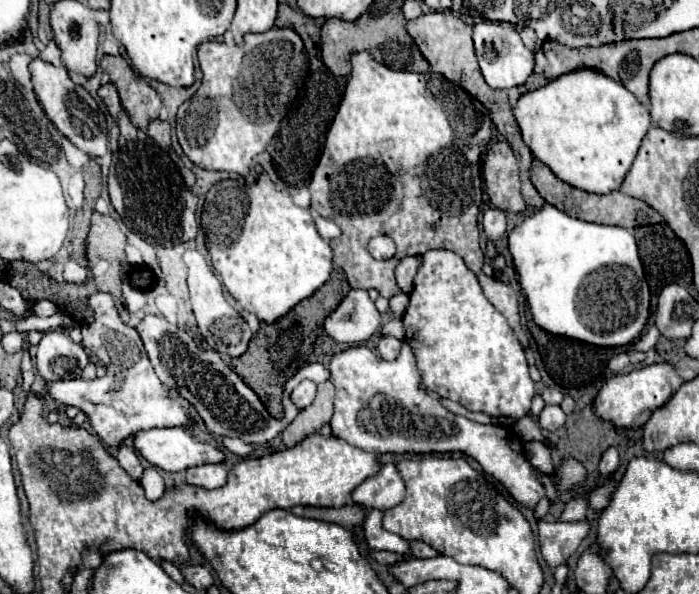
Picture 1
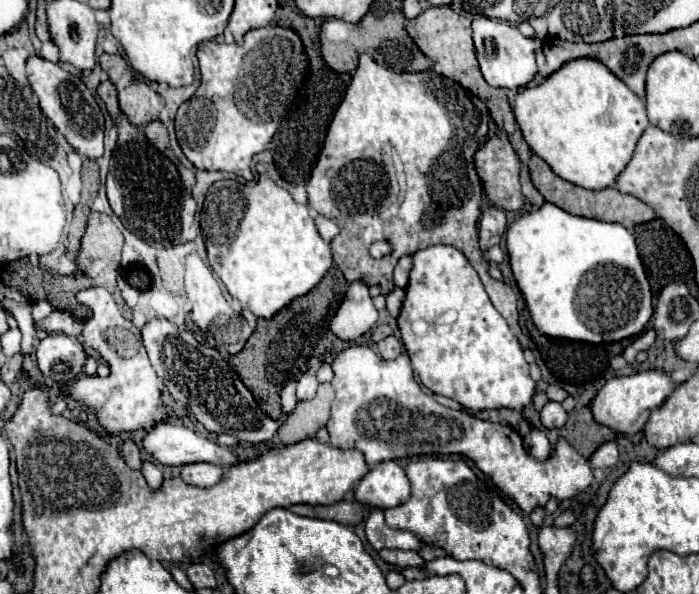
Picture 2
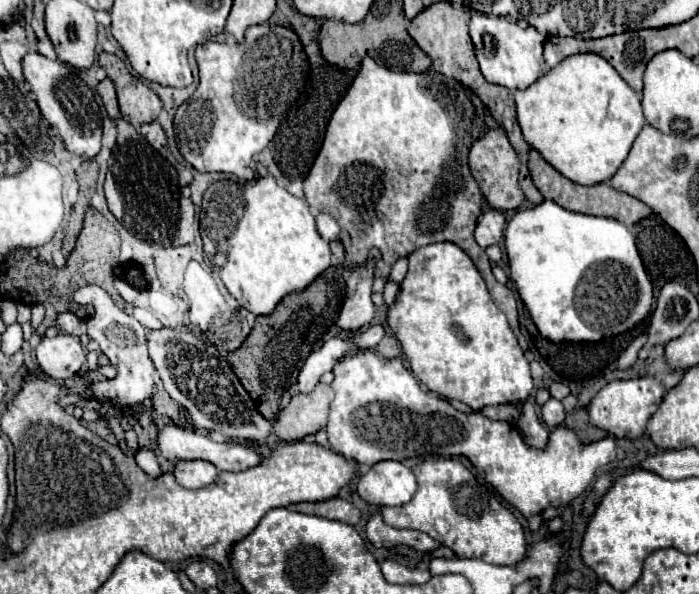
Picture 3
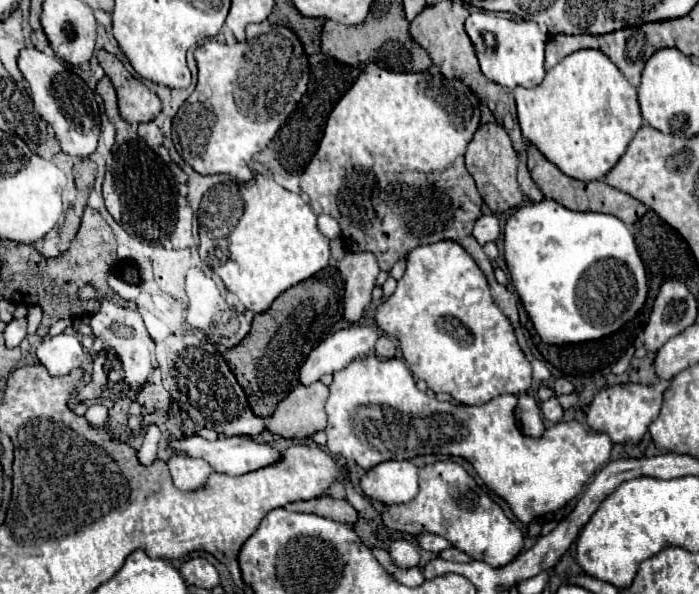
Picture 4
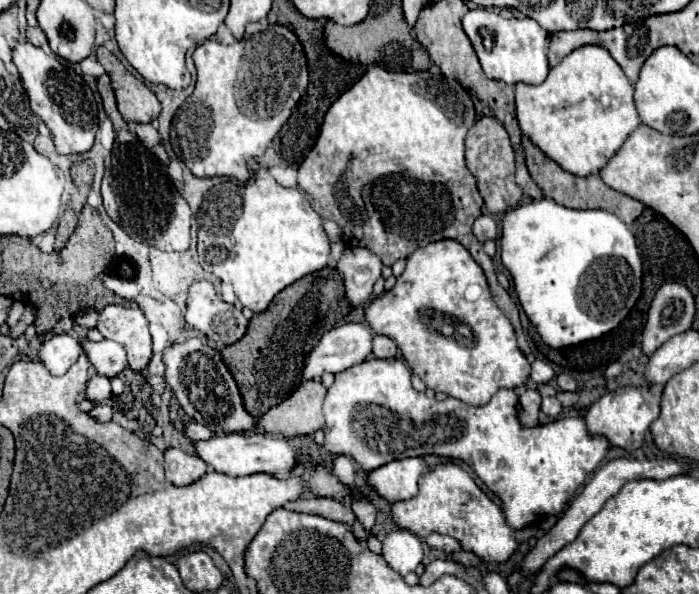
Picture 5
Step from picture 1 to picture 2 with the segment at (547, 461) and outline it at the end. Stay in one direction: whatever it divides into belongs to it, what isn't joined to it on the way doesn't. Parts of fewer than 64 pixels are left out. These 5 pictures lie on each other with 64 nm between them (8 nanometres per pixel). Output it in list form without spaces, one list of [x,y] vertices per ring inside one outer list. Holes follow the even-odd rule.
[[[532,428],[530,436],[524,436],[524,444],[526,444],[528,452],[538,460],[546,460],[550,456],[550,442],[548,442],[548,436],[544,430]]]

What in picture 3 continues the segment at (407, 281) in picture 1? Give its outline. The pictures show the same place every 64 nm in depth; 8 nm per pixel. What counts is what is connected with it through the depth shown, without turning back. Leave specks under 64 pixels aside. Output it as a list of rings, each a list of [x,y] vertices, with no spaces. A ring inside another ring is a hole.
[[[400,258],[394,266],[392,266],[392,272],[390,272],[390,280],[394,280],[396,284],[400,284],[406,276],[406,270],[408,270],[408,258]]]

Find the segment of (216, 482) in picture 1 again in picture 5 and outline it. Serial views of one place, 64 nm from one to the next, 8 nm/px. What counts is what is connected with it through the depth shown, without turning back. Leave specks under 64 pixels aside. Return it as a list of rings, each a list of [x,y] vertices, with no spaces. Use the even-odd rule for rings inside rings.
[[[168,448],[164,452],[164,470],[166,480],[174,486],[186,486],[206,474],[206,462],[198,456],[186,454],[180,448]]]

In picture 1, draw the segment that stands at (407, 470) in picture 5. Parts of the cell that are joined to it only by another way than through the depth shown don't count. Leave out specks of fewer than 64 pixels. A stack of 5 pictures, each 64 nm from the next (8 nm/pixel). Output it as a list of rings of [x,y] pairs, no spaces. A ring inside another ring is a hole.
[[[386,462],[374,476],[366,478],[352,492],[356,504],[378,510],[388,510],[398,506],[404,500],[404,496],[406,496],[406,486],[394,462]]]

